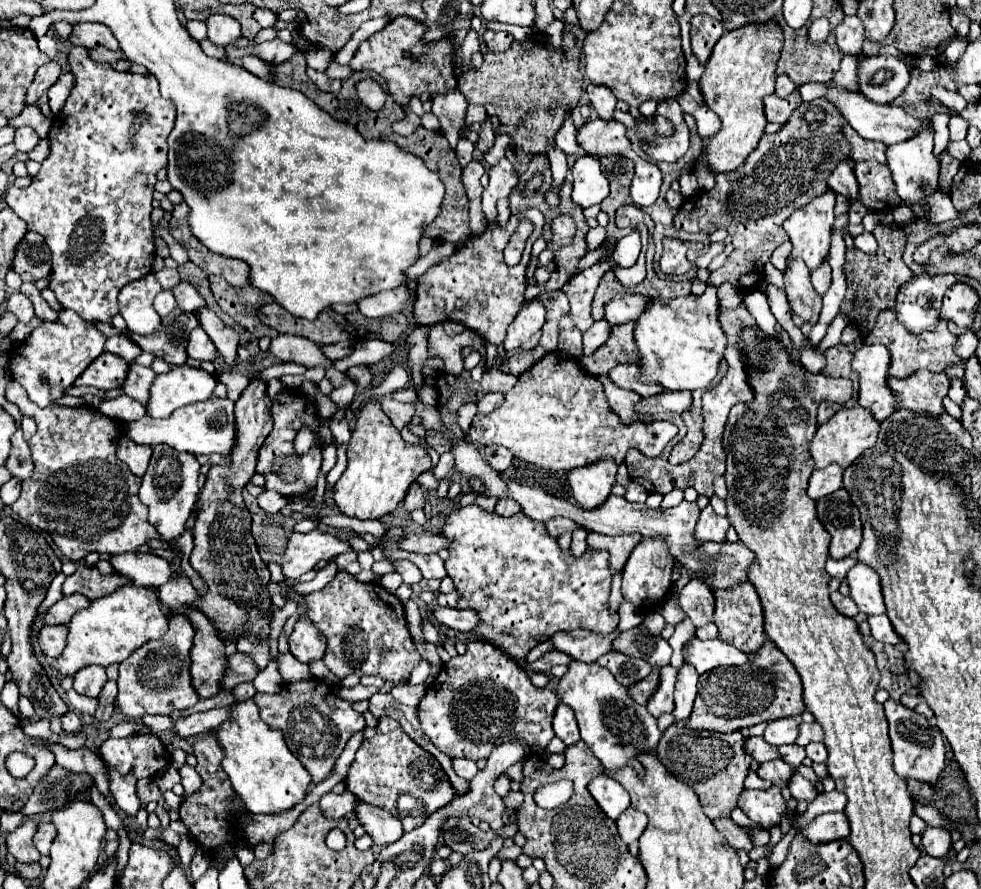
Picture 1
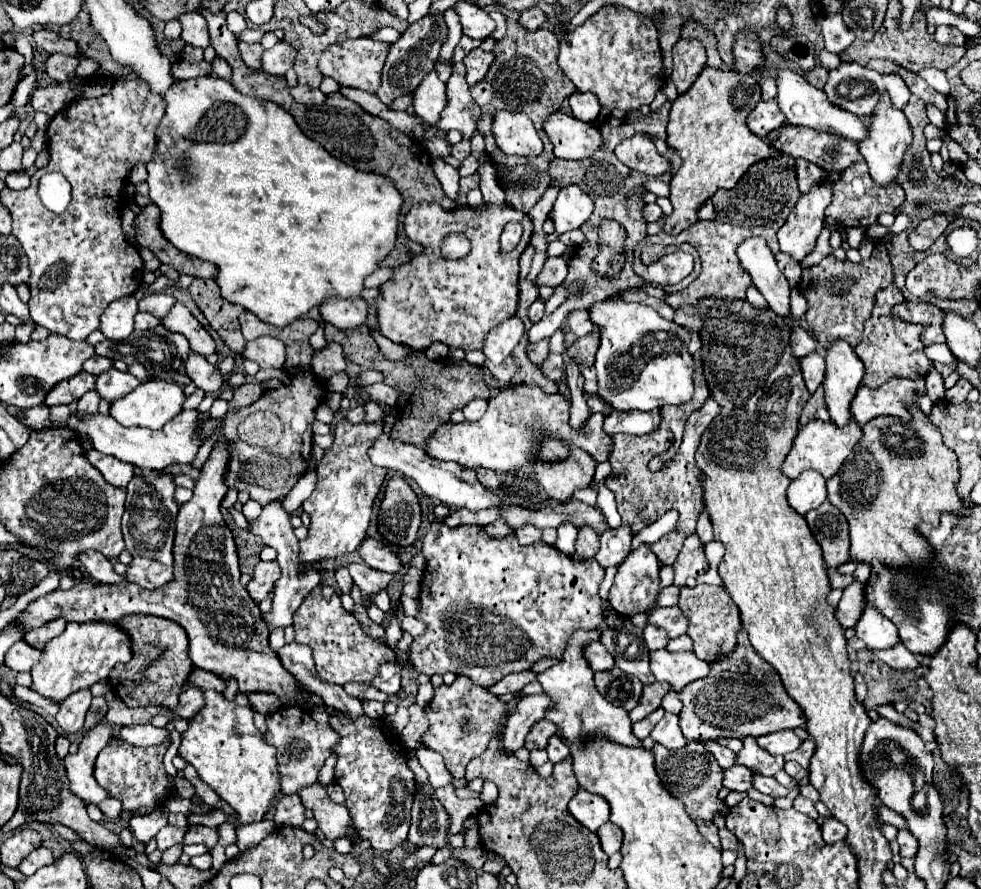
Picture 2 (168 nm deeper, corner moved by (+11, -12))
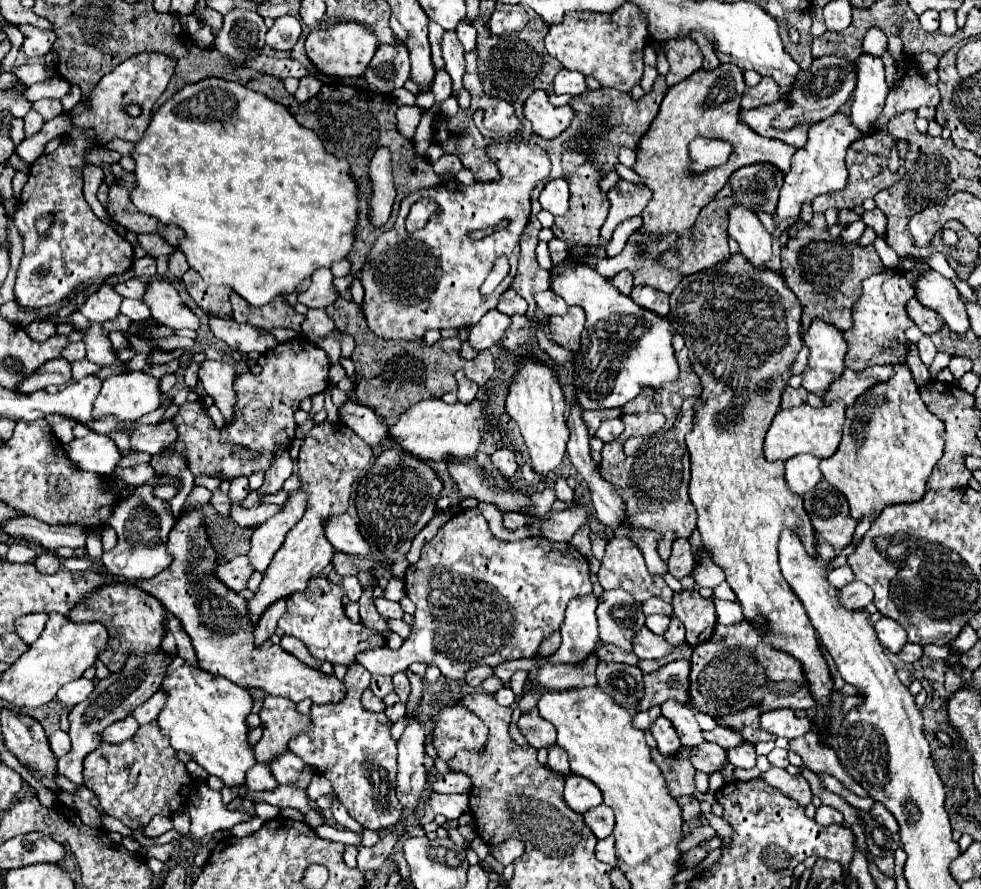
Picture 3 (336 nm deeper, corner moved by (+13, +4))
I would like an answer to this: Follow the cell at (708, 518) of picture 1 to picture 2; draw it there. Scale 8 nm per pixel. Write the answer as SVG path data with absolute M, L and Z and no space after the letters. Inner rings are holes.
M691 534L685 540L683 550L679 552L679 556L677 556L675 564L673 564L673 570L675 570L673 584L681 588L689 576L697 578L699 574L707 572L707 568L709 568L709 564L707 564L705 552L703 552L703 544L701 544L697 534Z

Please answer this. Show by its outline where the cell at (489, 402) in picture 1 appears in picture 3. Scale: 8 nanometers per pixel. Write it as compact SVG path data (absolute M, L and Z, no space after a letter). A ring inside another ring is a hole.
M457 376L457 382L459 382L459 390L457 390L459 402L469 404L471 400L475 400L475 396L477 396L477 392L479 392L479 386L477 386L475 382L467 380L465 376Z

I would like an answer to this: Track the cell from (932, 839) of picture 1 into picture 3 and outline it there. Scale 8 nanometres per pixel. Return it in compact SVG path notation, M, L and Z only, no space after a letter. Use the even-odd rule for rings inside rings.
M877 802L877 804L871 808L871 816L873 816L877 822L881 822L891 834L897 834L897 832L899 832L899 824L897 824L895 816L893 816L881 802Z

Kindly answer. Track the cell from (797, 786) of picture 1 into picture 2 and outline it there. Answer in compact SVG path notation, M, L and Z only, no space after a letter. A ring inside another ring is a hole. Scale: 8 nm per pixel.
M755 774L753 776L753 788L763 792L763 794L769 794L773 798L779 798L779 796L787 796L787 788L781 786L775 778L769 778L769 776L761 776L761 774Z

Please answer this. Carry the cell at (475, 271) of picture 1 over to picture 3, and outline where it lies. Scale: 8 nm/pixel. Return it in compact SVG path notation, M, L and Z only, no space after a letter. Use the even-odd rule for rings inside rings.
M497 142L487 148L487 154L495 160L497 168L501 170L501 180L475 182L471 186L463 186L459 182L441 182L435 188L423 188L417 192L411 192L409 196L403 198L403 202L399 206L399 214L397 214L393 230L383 232L375 240L375 244L367 256L367 264L363 264L363 268L361 268L361 282L365 288L365 318L367 318L369 328L377 336L383 336L387 340L419 340L431 328L435 328L435 330L471 328L479 322L479 318L487 310L493 310L497 306L499 296L511 286L511 282L517 274L519 236L531 216L531 190L535 188L537 182L541 182L543 178L549 176L549 158L543 152L543 148L525 144L525 142ZM425 196L433 198L439 204L441 212L437 216L431 216L431 220L427 222L427 226L423 230L409 234L405 230L405 218L407 218L411 206ZM503 218L511 220L511 224L507 228L497 230L479 242L471 242L467 238L469 230L493 228ZM499 256L509 258L511 270L505 276L505 280L495 288L495 292L487 300L483 300L479 294L479 288L481 288L483 280L489 276L489 272L493 270L493 264Z

